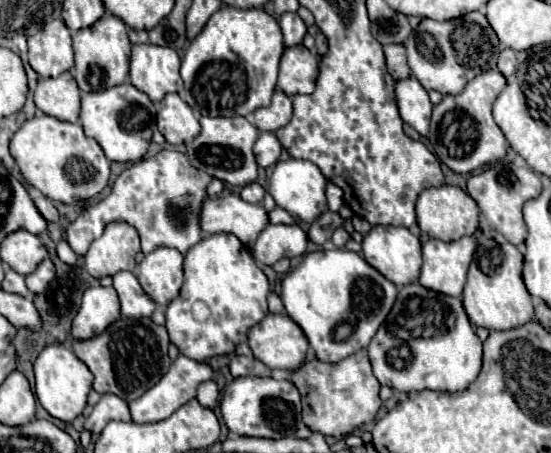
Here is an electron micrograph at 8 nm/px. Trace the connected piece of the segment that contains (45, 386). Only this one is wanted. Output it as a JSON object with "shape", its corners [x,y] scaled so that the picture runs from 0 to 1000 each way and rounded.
{"shape":[[[113,762],[83,766],[62,797],[62,828],[65,828],[69,885],[94,921],[131,934],[142,916],[149,916],[156,898],[156,876],[167,859],[167,823],[131,775],[116,770]]]}

